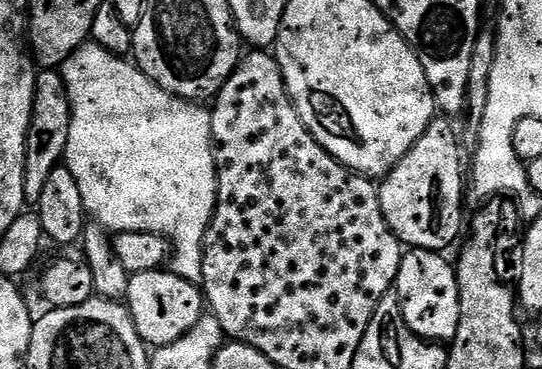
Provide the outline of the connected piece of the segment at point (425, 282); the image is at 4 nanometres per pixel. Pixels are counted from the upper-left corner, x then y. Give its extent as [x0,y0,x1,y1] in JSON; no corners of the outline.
[395,248,461,342]

